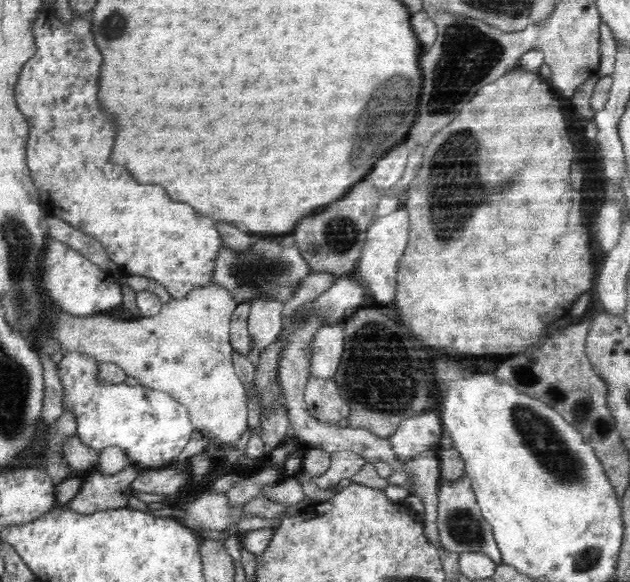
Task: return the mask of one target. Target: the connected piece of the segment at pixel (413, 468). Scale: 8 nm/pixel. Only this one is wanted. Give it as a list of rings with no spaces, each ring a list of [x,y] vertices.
[[[439,449],[419,453],[414,459],[407,460],[401,471],[393,472],[387,477],[388,484],[400,485],[410,494],[419,496],[423,501],[425,513],[422,522],[424,523],[425,537],[428,537],[437,549],[443,548],[437,523],[441,479],[438,453]]]

